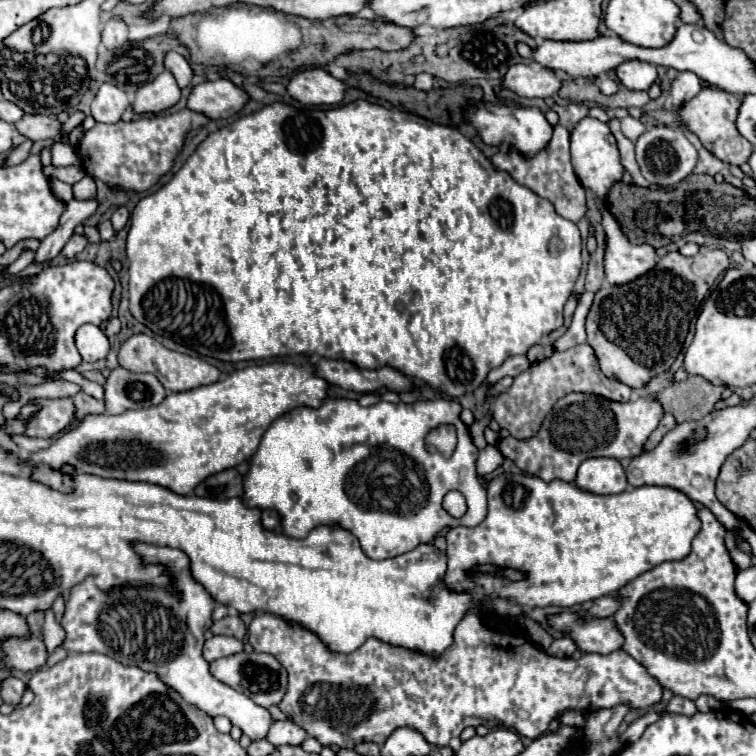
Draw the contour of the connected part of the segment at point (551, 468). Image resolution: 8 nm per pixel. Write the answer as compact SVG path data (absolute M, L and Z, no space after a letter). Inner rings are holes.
M572 392L560 398L552 412L548 412L540 424L536 436L528 440L516 440L512 436L498 442L500 452L518 464L520 470L538 476L546 482L564 480L574 482L578 466L592 456L610 458L636 458L644 452L648 436L656 430L664 408L658 398L640 396L634 402L614 402L596 394Z

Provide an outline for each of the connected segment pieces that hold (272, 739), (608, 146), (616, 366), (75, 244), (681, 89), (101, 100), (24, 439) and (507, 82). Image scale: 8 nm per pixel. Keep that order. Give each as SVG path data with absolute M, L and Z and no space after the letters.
M276 720L272 722L272 728L268 730L266 740L274 746L282 746L282 744L300 746L306 740L306 732L292 720Z
M586 116L572 130L572 134L570 134L570 156L572 156L572 166L574 166L578 180L582 182L584 188L592 190L600 202L606 200L612 184L622 180L624 166L620 164L620 152L616 146L616 138L612 136L608 124L596 120L596 118Z
M702 246L700 252L692 258L686 258L680 252L670 252L662 256L650 272L646 272L644 276L640 276L638 280L626 286L600 288L596 292L594 306L586 320L586 334L588 334L588 344L594 348L604 376L616 378L630 388L642 388L650 378L668 372L682 350L690 320L696 316L704 298L710 294L710 288L714 286L716 278L728 268L730 268L730 258L726 256L724 250Z
M74 234L74 236L68 240L68 244L64 246L62 254L64 254L66 258L74 258L78 252L82 252L82 250L86 248L86 244L88 244L88 240L86 240L84 234Z
M680 72L672 82L670 82L670 96L672 96L672 110L678 112L684 102L688 102L692 96L696 96L702 90L702 82L696 74L692 72Z
M102 84L96 98L92 100L92 116L96 122L118 122L124 114L124 110L130 106L128 96L122 88L114 84Z
M16 434L12 440L22 448L22 452L38 452L38 450L50 446L50 440L30 438L30 436L20 436L20 434Z
M516 64L504 76L504 88L526 98L550 98L558 94L562 76L548 68L534 68L528 64Z

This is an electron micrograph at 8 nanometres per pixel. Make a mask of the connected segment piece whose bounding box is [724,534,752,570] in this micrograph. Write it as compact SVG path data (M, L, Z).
M726 534L726 536L724 536L724 540L726 540L726 548L728 548L730 558L732 558L732 562L736 564L736 568L738 568L738 570L748 568L748 566L752 564L750 554L748 554L748 552L744 552L744 550L738 546L738 542L736 542L736 538L734 538L732 534Z

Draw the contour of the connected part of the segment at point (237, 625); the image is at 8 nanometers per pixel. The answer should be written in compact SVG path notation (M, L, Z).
M224 616L222 620L216 620L210 630L212 630L212 634L234 636L238 640L244 640L244 636L246 636L246 624L240 620L240 616Z

